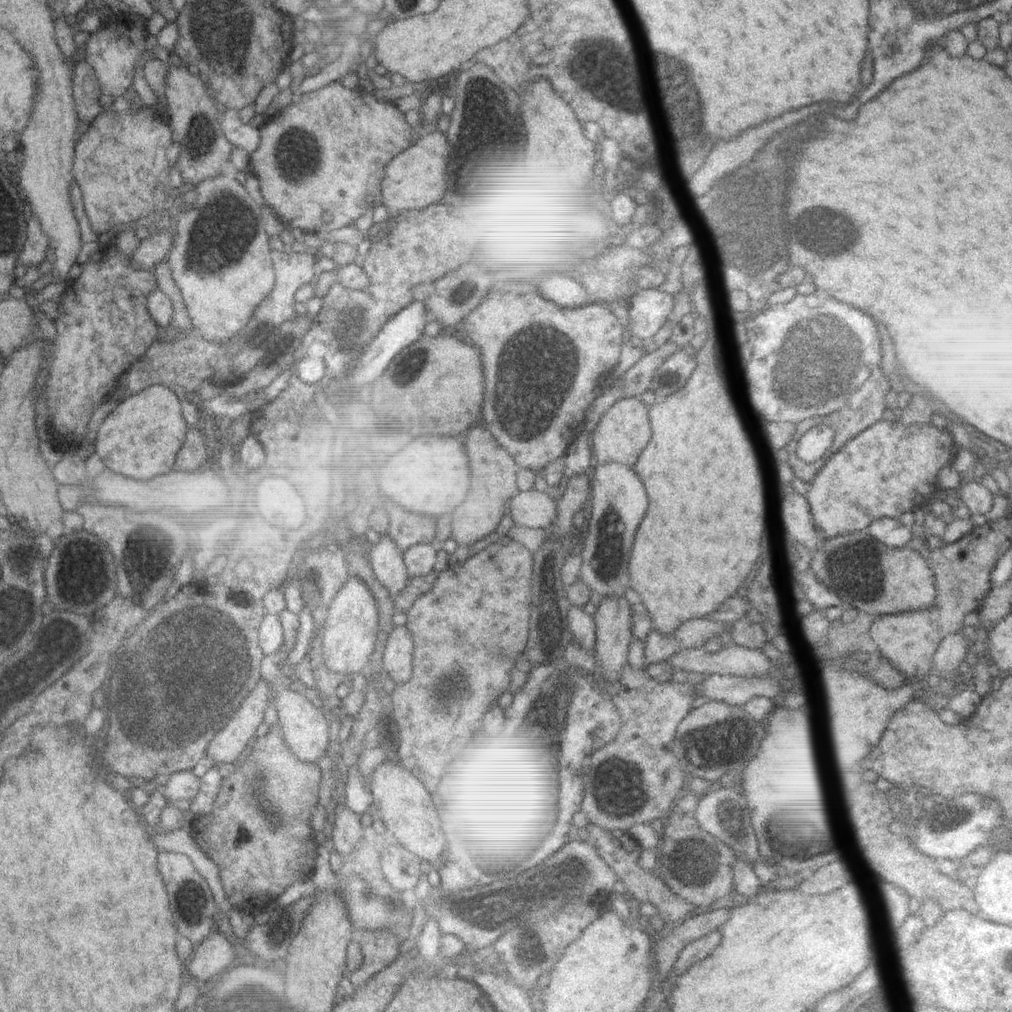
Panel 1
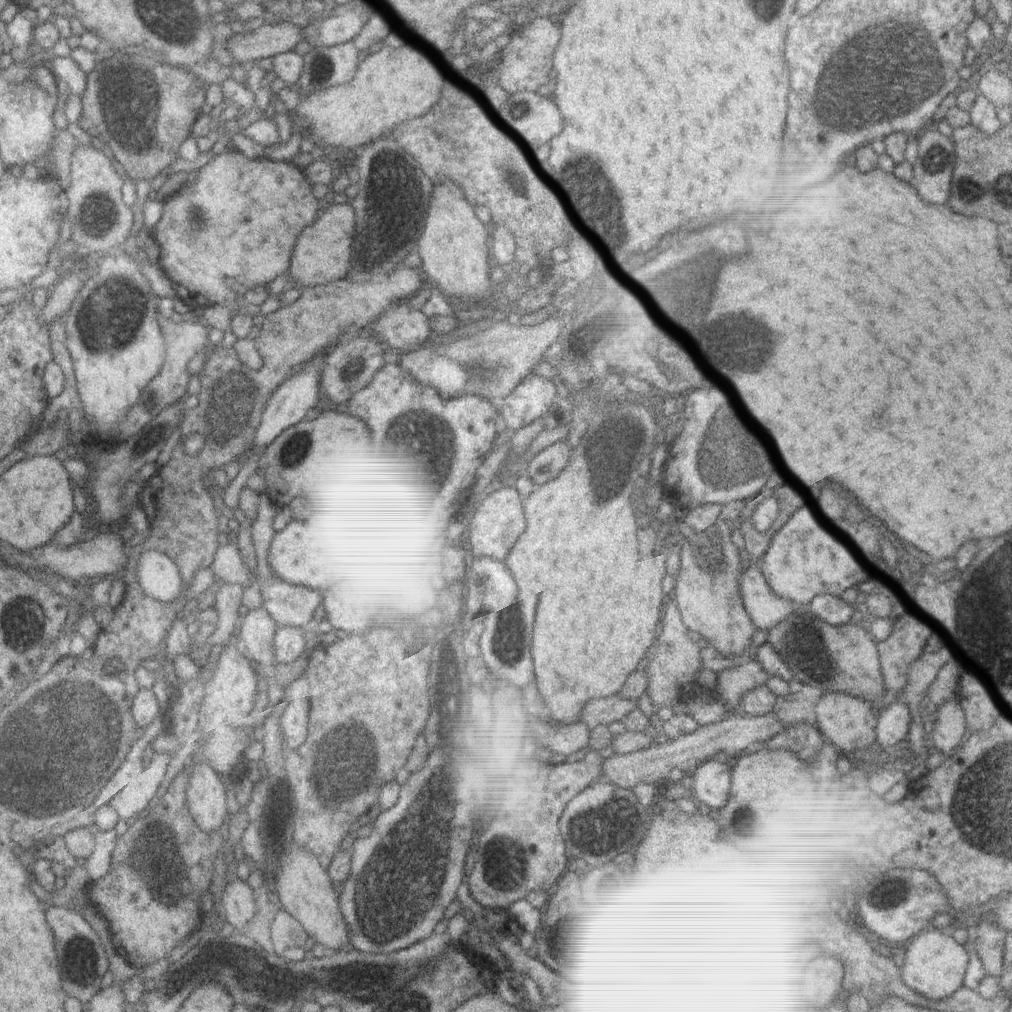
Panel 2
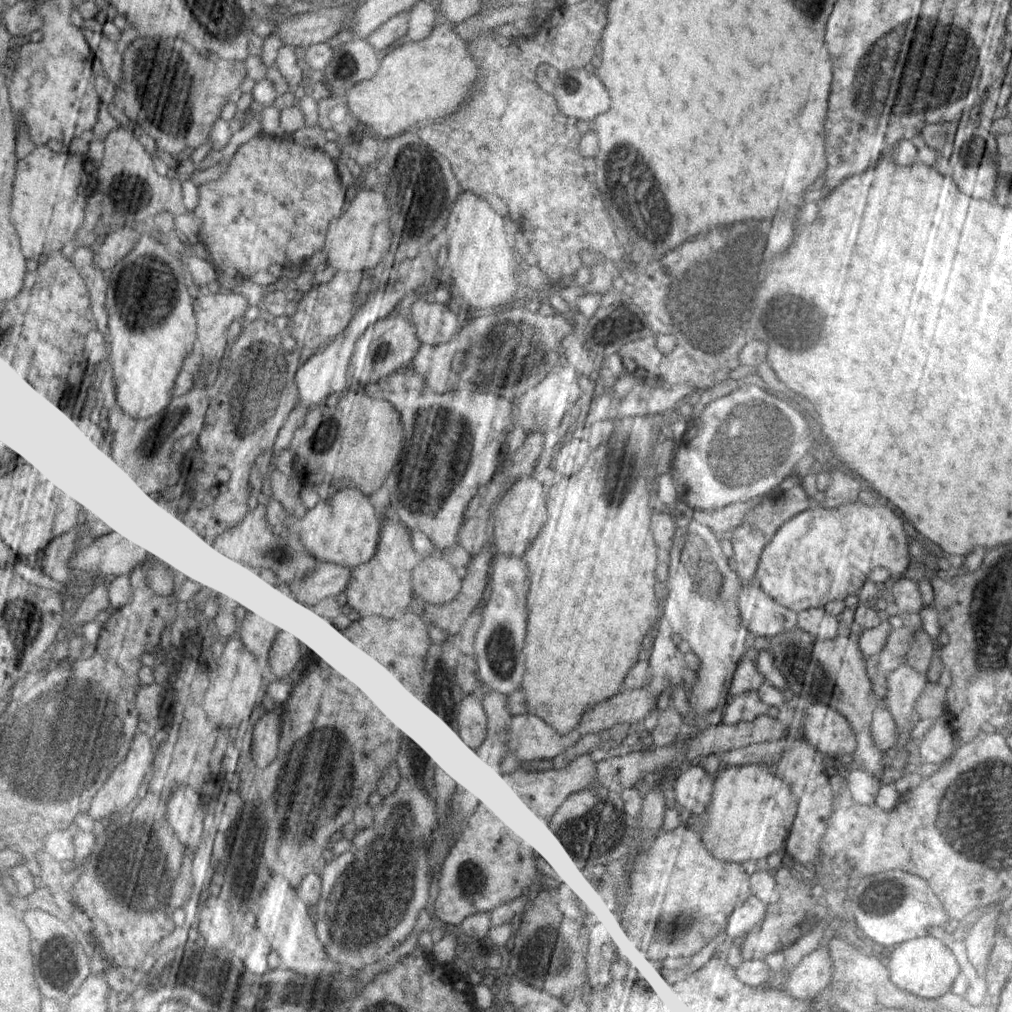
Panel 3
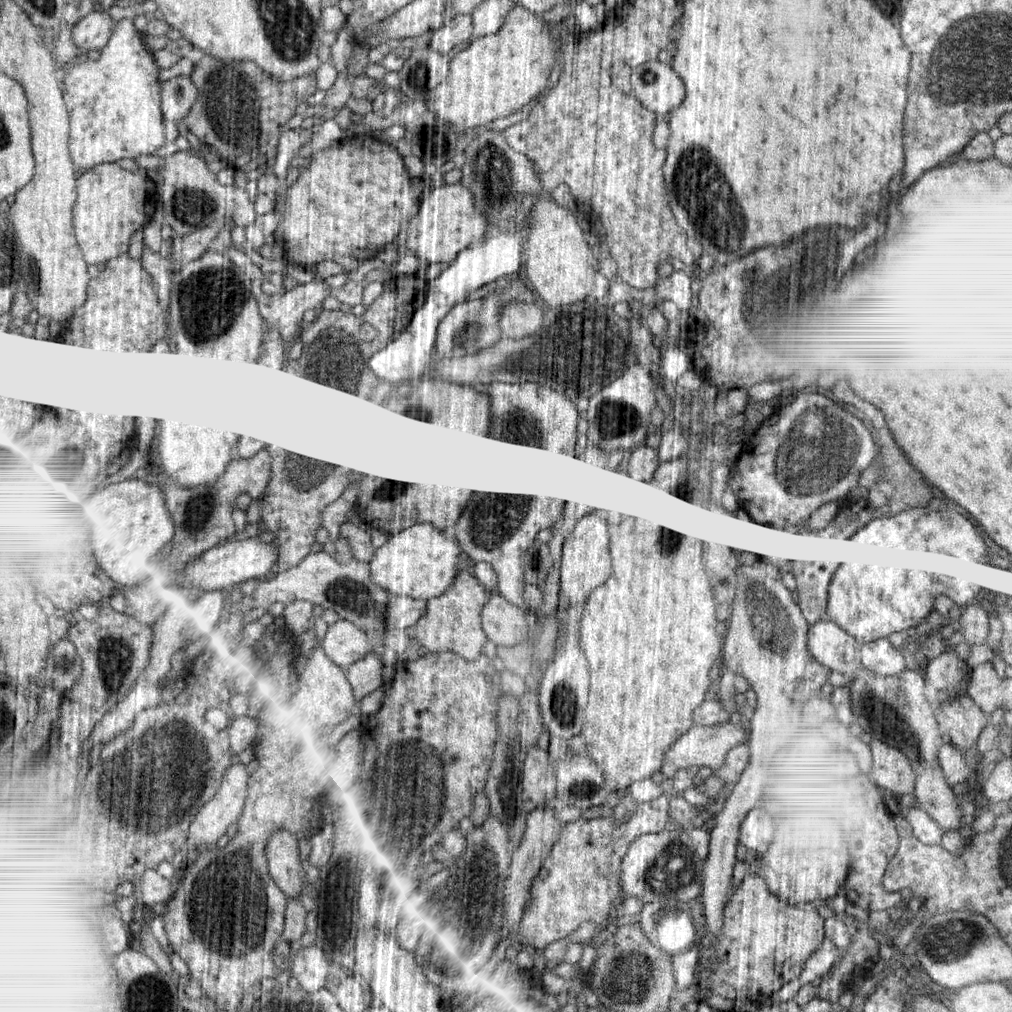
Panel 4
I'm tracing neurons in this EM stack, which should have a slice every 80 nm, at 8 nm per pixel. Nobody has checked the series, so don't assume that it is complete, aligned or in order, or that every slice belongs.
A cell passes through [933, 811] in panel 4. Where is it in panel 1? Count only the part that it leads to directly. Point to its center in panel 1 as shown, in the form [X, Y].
[886, 581]

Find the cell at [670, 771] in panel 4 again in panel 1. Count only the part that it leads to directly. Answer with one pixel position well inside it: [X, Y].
[691, 635]

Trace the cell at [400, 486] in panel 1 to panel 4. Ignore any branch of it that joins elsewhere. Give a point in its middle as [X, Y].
[420, 564]

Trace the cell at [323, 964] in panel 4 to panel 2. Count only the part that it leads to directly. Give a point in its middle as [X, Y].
[239, 900]

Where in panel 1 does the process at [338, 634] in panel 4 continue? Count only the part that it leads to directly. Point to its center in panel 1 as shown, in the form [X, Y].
[386, 559]

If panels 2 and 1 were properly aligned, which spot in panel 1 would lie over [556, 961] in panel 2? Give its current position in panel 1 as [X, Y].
[676, 879]

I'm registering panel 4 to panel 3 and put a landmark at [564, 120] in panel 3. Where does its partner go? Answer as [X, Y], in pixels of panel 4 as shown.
[638, 114]

